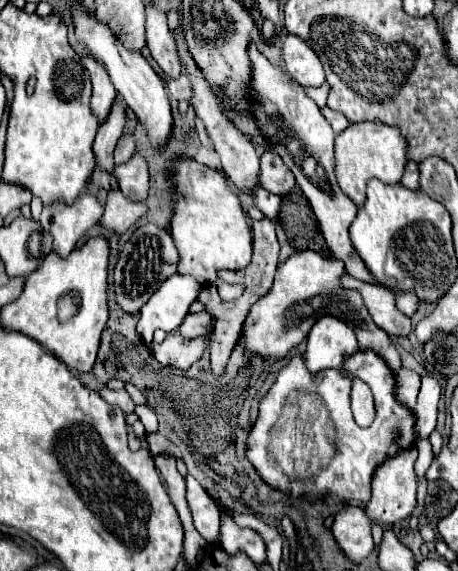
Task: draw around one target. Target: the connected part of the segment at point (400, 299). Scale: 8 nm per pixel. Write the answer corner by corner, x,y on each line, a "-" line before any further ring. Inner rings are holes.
397,294
397,306
403,314
413,316
413,312
417,310
417,298
415,294

